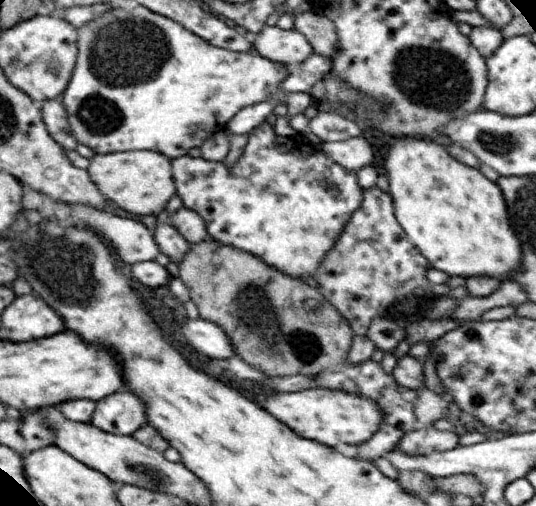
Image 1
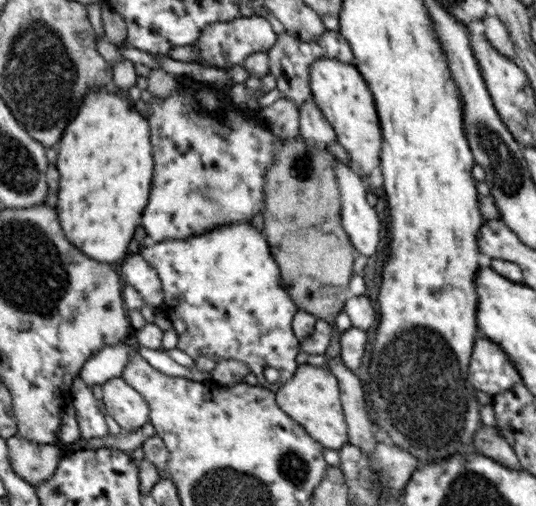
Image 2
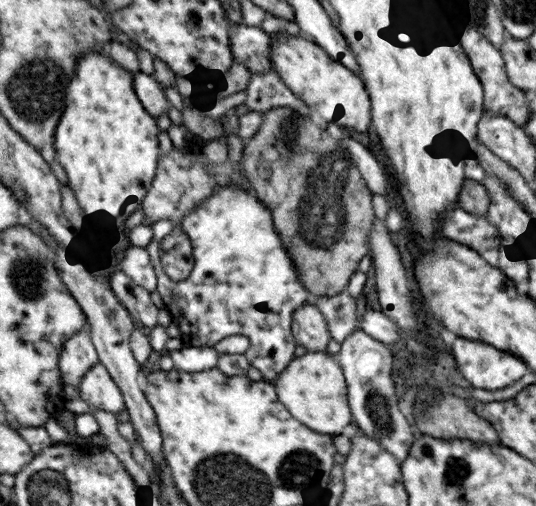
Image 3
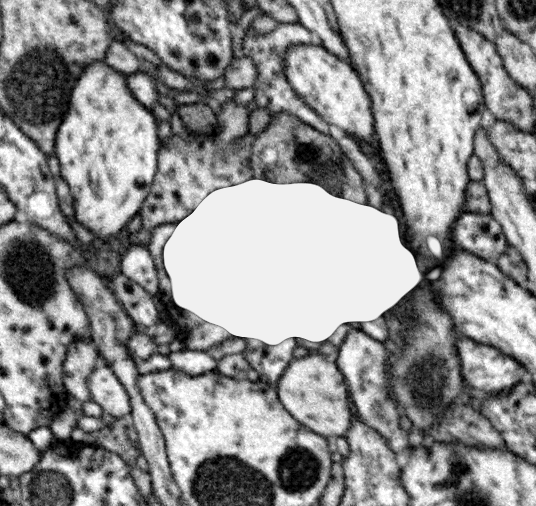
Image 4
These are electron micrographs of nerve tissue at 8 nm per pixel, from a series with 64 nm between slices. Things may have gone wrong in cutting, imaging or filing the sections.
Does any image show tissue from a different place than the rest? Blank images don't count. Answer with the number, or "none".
none

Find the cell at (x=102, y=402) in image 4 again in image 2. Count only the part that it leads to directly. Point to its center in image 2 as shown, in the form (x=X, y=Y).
(x=128, y=408)

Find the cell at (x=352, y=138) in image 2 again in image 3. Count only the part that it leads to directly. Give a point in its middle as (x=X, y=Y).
(x=336, y=92)

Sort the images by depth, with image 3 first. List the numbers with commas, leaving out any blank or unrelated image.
3, 4, 1, 2

